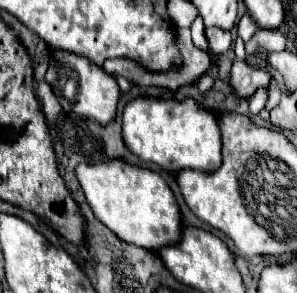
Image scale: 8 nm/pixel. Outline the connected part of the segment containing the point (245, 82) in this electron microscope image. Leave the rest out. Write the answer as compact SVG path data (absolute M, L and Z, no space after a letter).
M233 61L231 73L229 73L229 85L237 97L249 99L257 89L267 87L269 81L271 81L271 75L265 69L253 69L243 61Z

